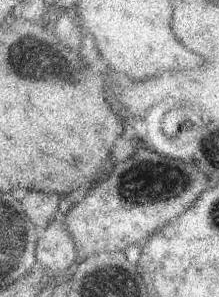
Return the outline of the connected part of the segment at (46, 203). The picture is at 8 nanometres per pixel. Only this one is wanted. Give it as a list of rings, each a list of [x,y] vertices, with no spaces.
[[[36,191],[26,193],[26,197],[22,199],[24,213],[30,217],[34,225],[38,225],[38,230],[40,227],[48,228],[50,222],[56,218],[58,203],[60,203],[58,195],[46,195],[46,193],[36,193]]]

